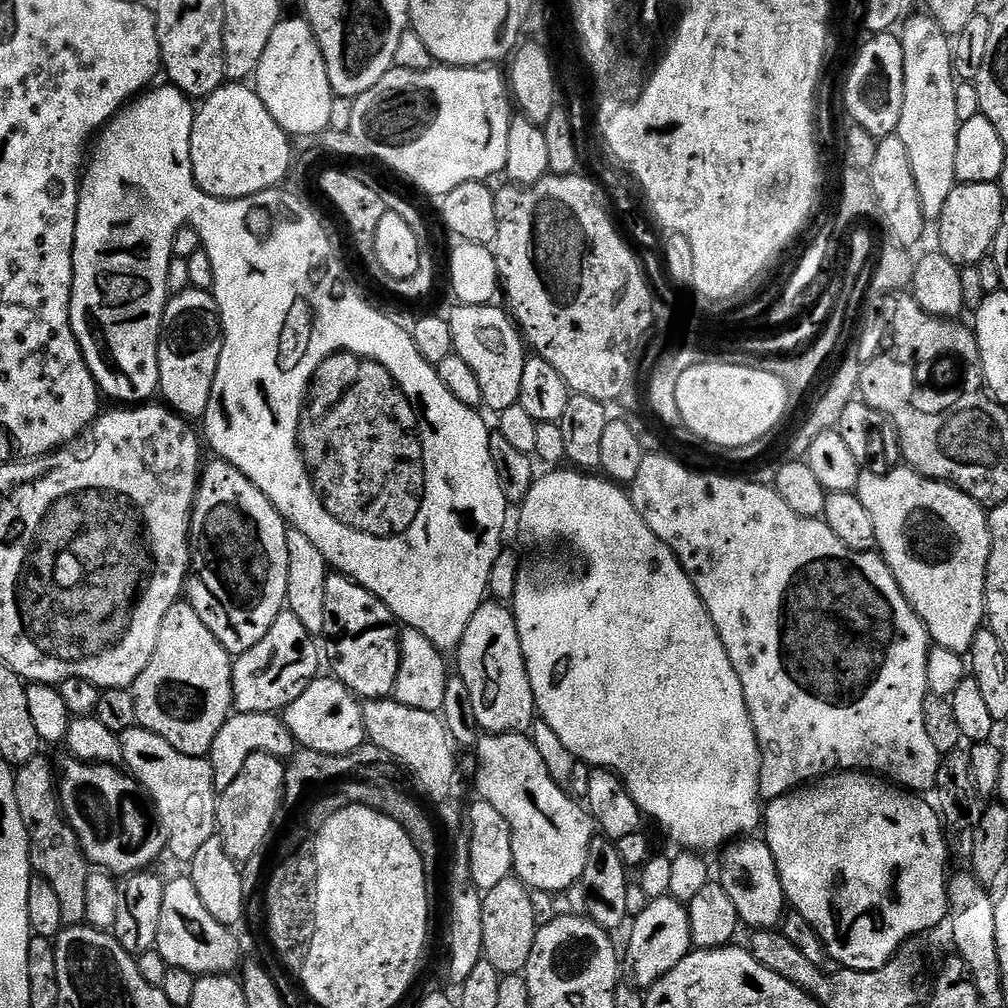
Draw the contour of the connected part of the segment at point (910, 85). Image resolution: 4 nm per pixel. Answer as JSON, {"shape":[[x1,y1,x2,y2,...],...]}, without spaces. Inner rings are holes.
{"shape":[[927,14,909,15,898,32,898,42,904,55,904,101,900,115,898,134,910,154,910,167,914,169,914,182,918,182,918,198,922,198,922,214,925,221,939,221,942,206,950,198,950,190,958,183,955,176,955,158,961,120,958,105,954,102,958,77,952,66,952,41,938,26,938,22]]}

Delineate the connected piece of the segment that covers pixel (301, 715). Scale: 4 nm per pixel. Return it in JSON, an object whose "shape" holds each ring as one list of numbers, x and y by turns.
{"shape":[[331,674,317,675,298,700,282,712,282,719,300,748,322,754,350,754,367,741,364,705,356,693]]}

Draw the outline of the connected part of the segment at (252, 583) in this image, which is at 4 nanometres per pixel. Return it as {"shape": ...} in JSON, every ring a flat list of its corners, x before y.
{"shape":[[219,458,205,463,200,483,196,490,196,503,192,506,190,529,190,567,186,581,186,600,193,610,206,622,206,630,222,642,233,657,238,657,256,646,280,612,286,608,288,599,288,575,290,574,290,550,286,550,289,525,280,517,280,512,232,464]]}

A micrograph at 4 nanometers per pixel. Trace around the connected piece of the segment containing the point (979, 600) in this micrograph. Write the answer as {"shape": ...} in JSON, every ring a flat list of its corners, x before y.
{"shape":[[899,466,893,472,861,471,856,496,870,510,874,521,876,548,883,556,886,566,894,574,902,594,910,606,922,618,931,643,938,648,964,654,969,651,975,635,986,620,984,610,984,583,986,566,990,558,990,526,988,512,983,504,970,498,962,490,945,480,931,480,907,466]]}

